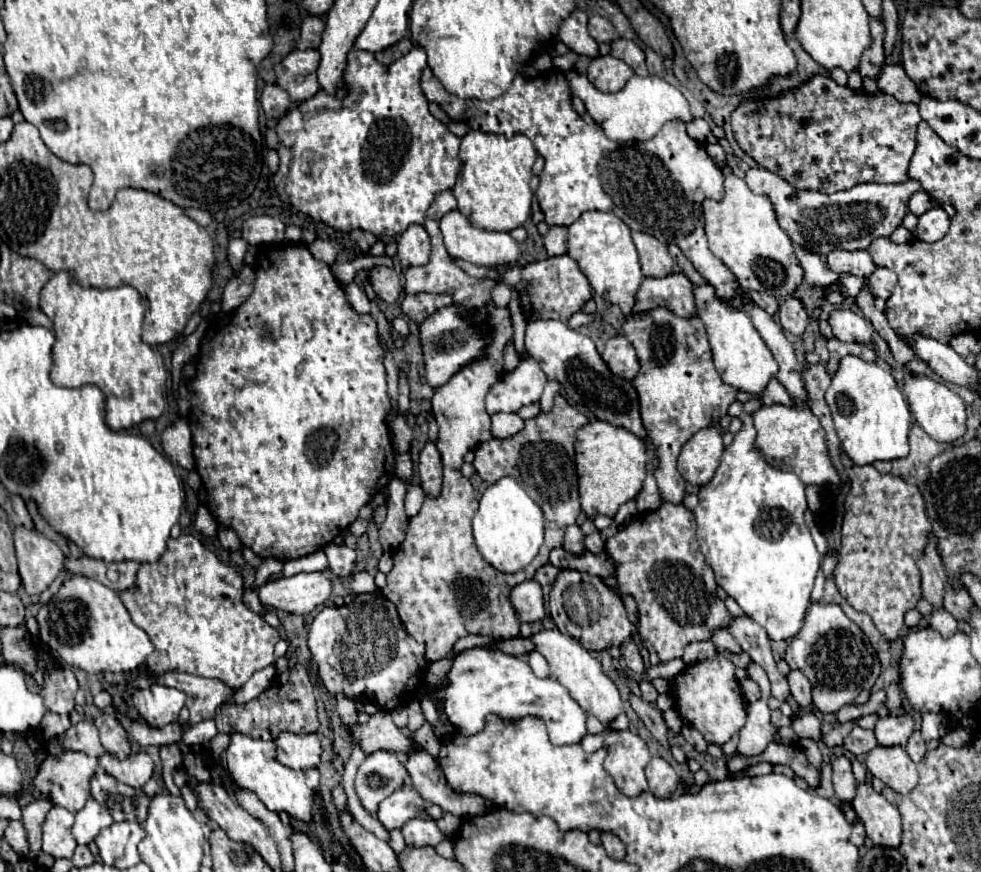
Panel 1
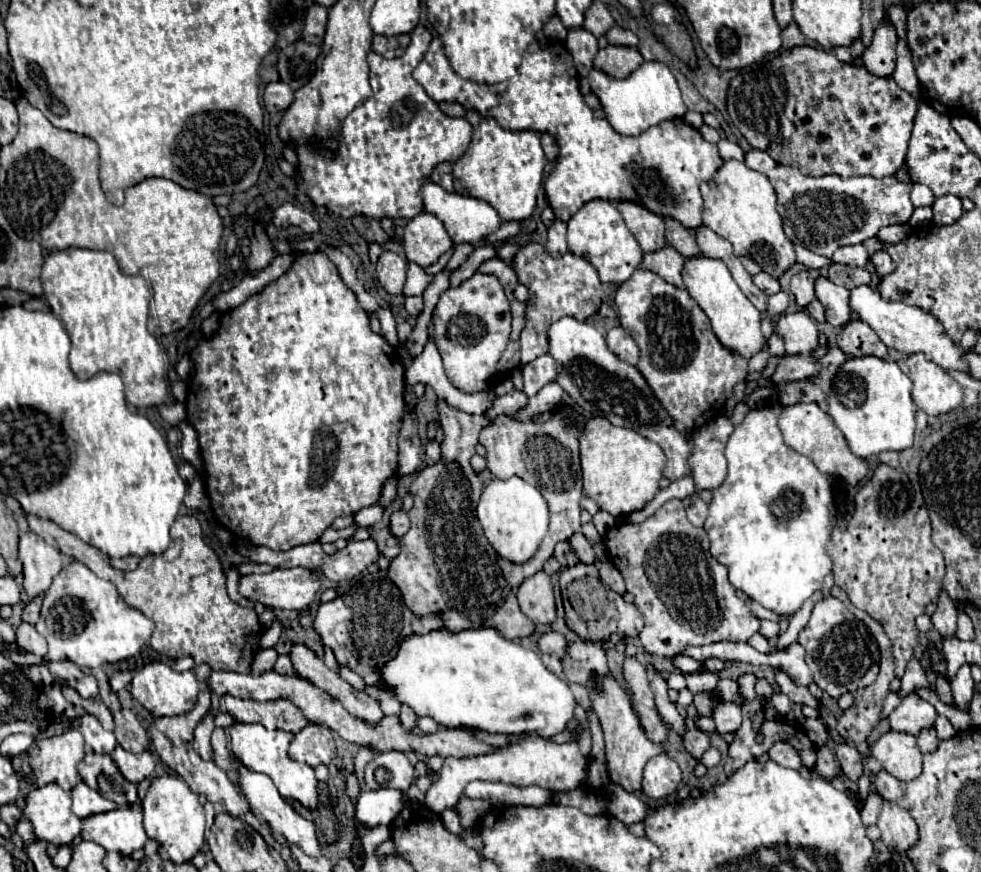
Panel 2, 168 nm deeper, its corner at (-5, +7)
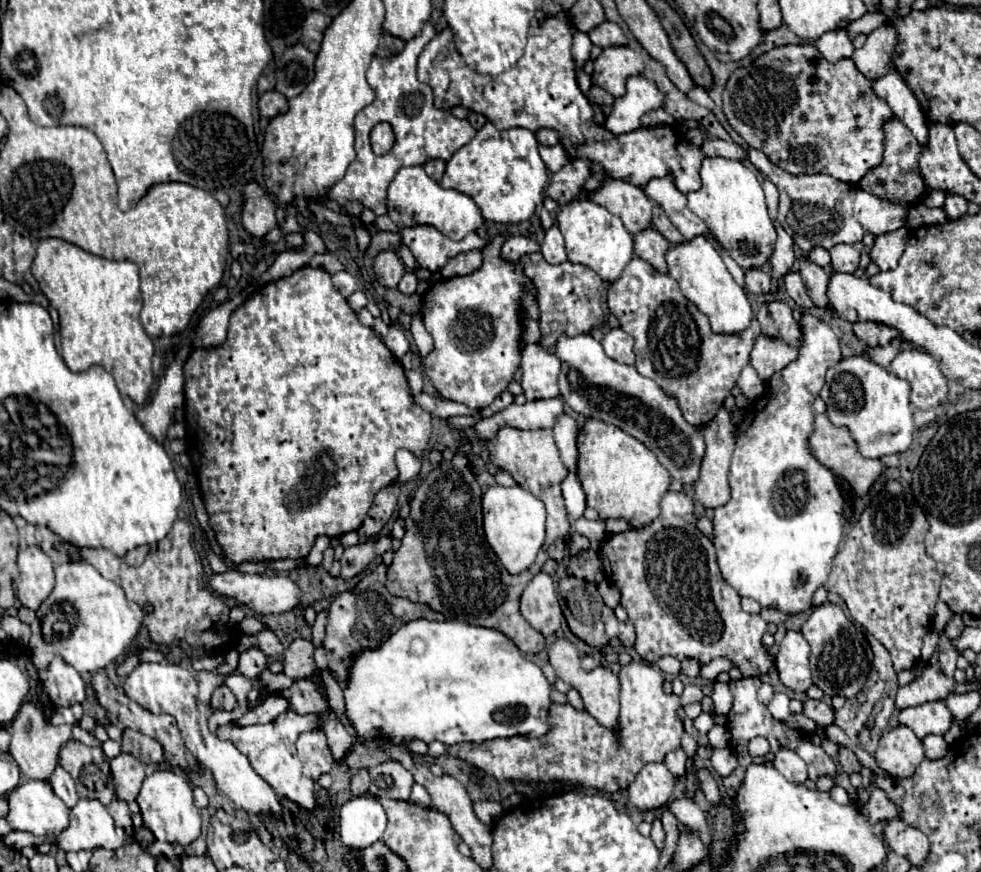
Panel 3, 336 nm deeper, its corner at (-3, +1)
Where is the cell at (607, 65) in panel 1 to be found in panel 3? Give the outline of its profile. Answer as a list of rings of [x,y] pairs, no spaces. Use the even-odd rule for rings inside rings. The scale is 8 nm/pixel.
[[[613,46],[605,48],[601,56],[595,60],[593,84],[619,98],[625,94],[627,78],[637,76],[641,72],[643,60],[639,52],[631,50],[629,46]]]

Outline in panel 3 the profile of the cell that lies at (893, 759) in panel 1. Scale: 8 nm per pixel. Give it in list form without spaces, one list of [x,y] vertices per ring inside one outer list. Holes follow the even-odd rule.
[[[897,726],[885,732],[883,738],[879,740],[875,760],[891,776],[909,778],[913,776],[915,768],[925,760],[923,742],[915,736],[913,730]]]

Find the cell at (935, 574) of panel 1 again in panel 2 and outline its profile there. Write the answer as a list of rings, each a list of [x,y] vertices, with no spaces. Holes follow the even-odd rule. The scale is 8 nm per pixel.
[[[941,590],[935,600],[935,606],[937,610],[931,616],[933,626],[939,630],[941,636],[953,636],[957,630],[957,616],[959,616],[955,600],[945,590]]]

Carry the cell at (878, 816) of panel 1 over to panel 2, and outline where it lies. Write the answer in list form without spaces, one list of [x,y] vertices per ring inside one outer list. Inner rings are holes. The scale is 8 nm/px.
[[[883,802],[877,826],[881,830],[881,840],[889,850],[907,850],[917,842],[917,824],[911,814],[897,806],[895,802]]]

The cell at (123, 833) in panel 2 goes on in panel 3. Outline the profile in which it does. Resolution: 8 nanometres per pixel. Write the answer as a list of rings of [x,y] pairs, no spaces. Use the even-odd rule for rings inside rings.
[[[77,800],[77,804],[69,808],[69,818],[69,828],[55,838],[57,846],[65,852],[93,850],[97,846],[117,850],[127,840],[127,834],[115,826],[111,814],[99,800]]]

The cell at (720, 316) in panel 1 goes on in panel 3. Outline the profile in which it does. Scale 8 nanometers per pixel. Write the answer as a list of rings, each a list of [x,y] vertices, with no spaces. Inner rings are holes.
[[[695,236],[693,240],[687,240],[681,244],[671,244],[665,258],[667,258],[669,276],[673,276],[679,282],[683,296],[691,300],[709,318],[713,332],[737,334],[751,324],[753,310],[743,288],[733,280],[719,252],[705,236]]]

